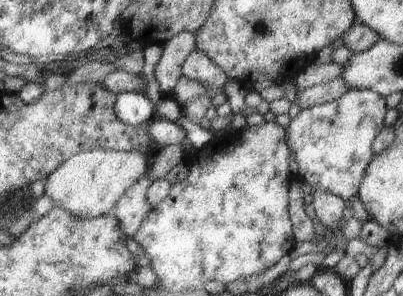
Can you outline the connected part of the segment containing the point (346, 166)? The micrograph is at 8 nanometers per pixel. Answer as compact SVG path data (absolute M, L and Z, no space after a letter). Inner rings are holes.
M351 89L337 101L321 106L310 107L302 110L298 116L290 122L286 122L286 131L288 136L288 145L295 153L295 159L298 164L297 171L300 173L303 183L315 191L329 191L339 195L344 201L351 201L357 197L363 179L366 177L367 169L376 157L373 153L373 143L381 135L385 127L385 113L387 105L382 95L370 90Z

